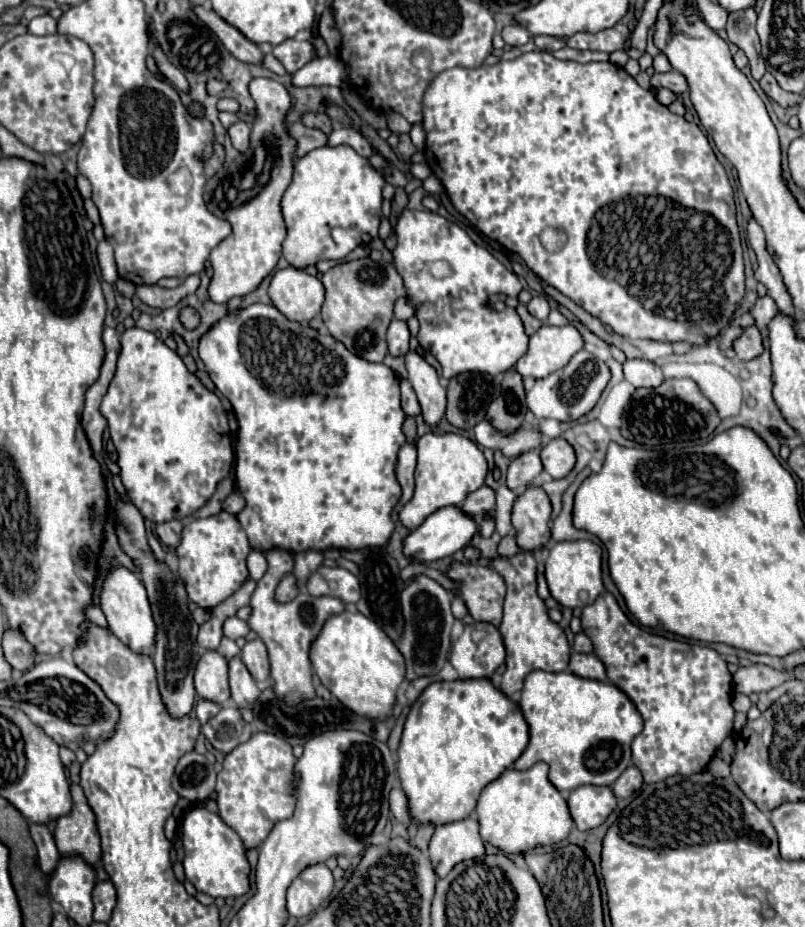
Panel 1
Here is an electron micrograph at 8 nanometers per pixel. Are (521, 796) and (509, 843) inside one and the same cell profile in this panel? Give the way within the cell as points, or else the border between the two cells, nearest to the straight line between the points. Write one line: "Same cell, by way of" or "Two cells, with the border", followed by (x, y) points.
Same cell, by way of (518, 823)

